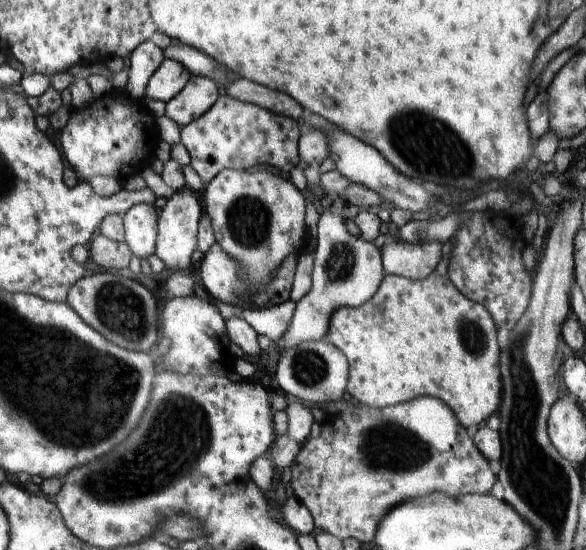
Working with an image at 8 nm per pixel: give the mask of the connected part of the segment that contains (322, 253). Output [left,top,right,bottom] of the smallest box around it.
[274,208,384,355]

